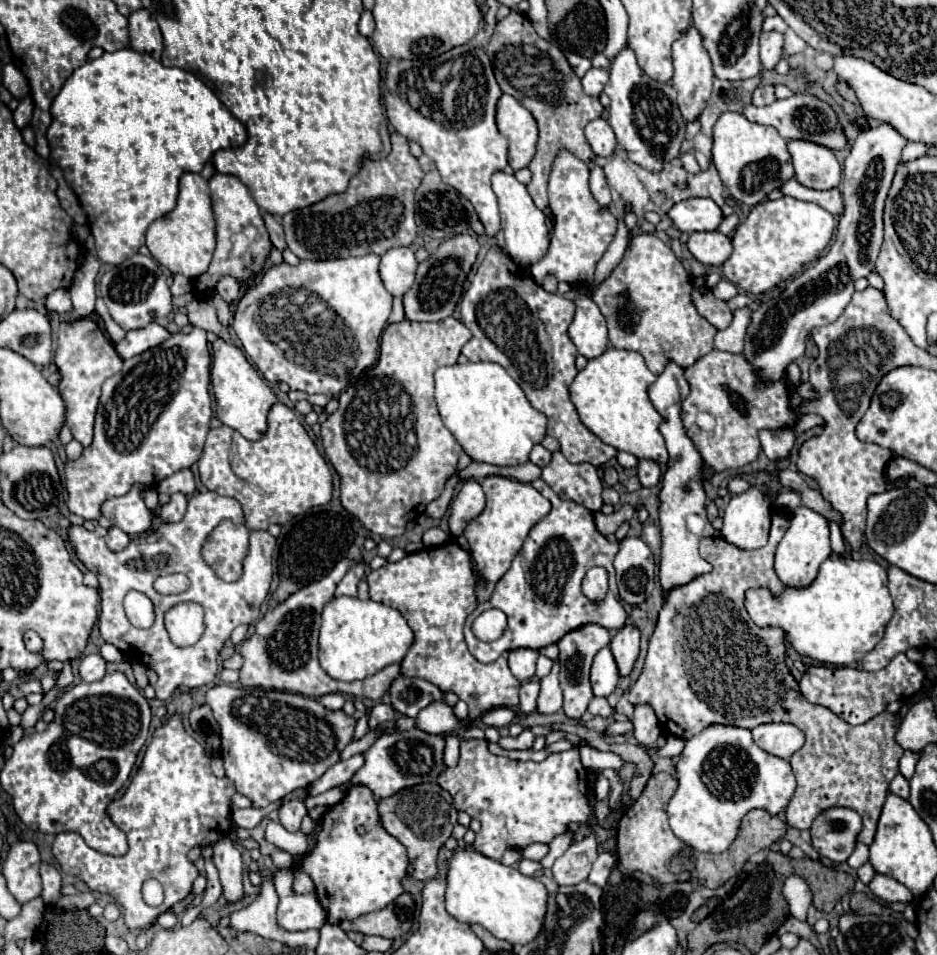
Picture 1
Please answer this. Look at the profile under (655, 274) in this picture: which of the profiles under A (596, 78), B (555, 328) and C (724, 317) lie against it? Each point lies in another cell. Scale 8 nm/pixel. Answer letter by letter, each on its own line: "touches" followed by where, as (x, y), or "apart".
A: apart
B: apart
C: touches (698, 311)

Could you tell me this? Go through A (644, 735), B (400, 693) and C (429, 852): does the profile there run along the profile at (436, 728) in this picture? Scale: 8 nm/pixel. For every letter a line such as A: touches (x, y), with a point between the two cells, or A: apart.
A: apart
B: touches (428, 705)
C: apart

